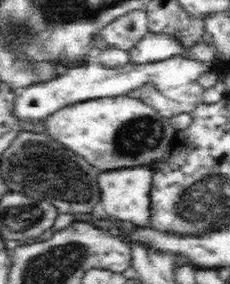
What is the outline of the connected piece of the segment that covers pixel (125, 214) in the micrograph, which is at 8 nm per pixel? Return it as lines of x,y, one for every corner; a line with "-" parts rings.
125,166
97,170
97,188
99,206
112,218
128,220
145,227
149,218
149,186
153,171
149,166

